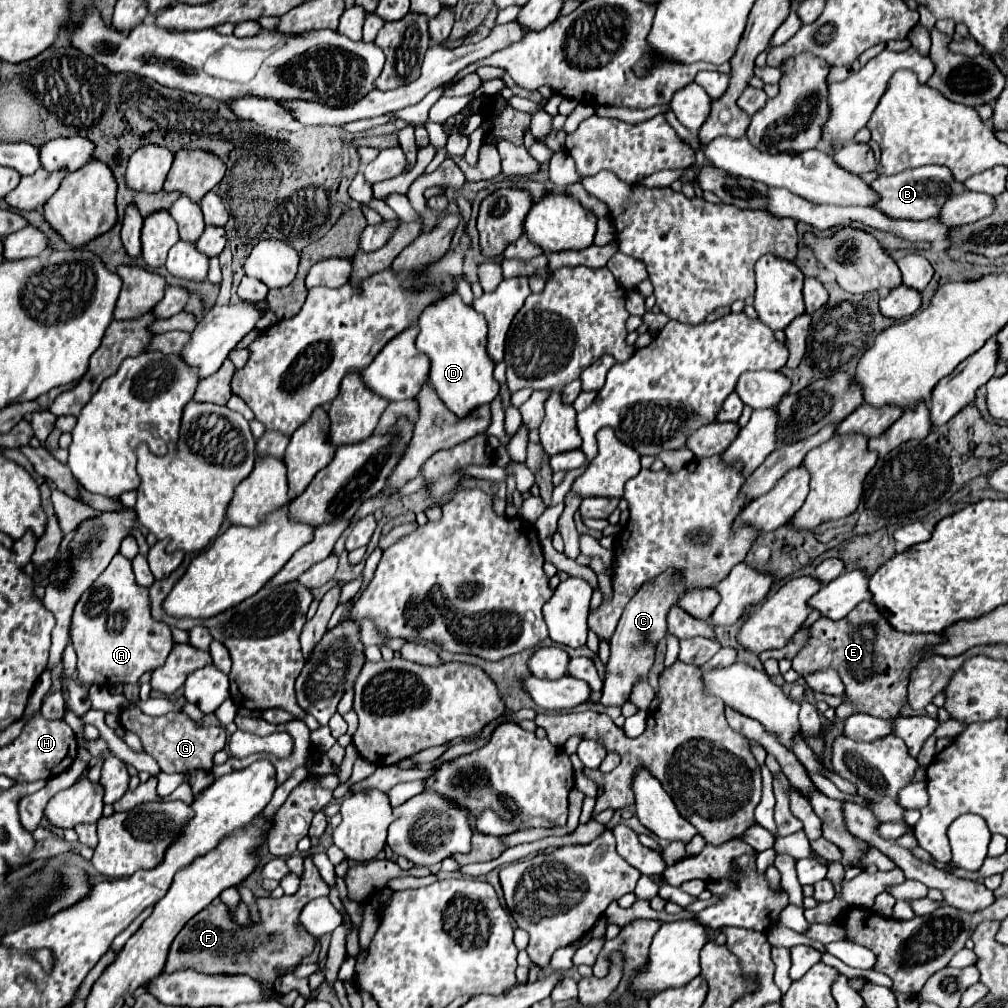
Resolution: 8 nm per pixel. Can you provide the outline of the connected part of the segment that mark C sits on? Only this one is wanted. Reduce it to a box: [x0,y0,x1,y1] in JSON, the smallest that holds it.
[603,568,685,706]

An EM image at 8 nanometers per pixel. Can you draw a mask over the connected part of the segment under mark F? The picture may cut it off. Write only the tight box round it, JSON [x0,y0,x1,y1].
[165,858,331,980]

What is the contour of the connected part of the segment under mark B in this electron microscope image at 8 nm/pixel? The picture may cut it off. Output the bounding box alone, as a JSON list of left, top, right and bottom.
[873,166,967,220]

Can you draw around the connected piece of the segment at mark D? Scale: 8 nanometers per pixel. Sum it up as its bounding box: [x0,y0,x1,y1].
[417,292,499,416]

